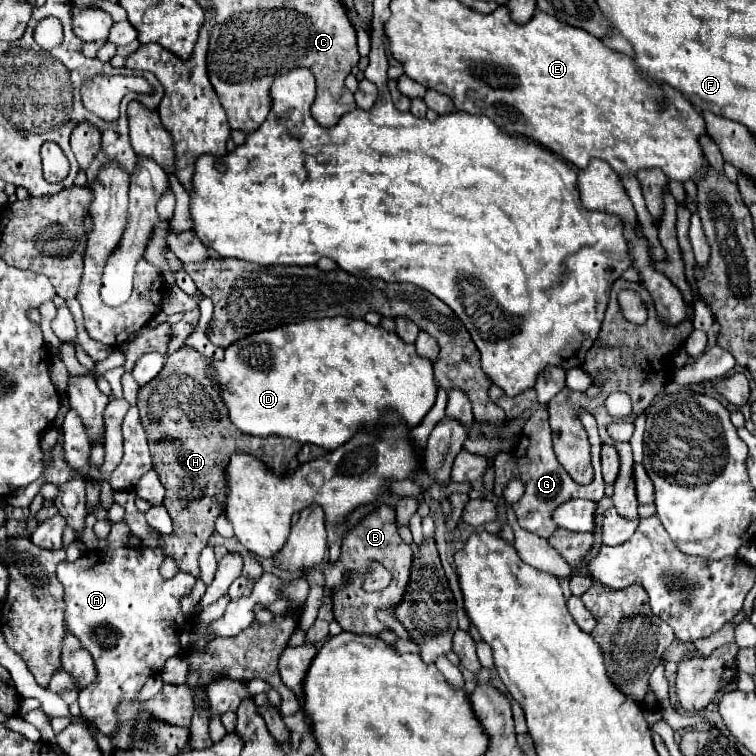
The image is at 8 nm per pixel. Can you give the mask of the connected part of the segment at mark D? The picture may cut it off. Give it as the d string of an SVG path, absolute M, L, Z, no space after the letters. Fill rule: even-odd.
M334 316L334 318L320 318L320 320L304 320L304 322L296 322L296 324L288 324L288 326L280 326L274 330L264 330L258 334L250 334L250 338L238 340L232 346L226 348L224 352L224 360L216 362L212 360L212 368L210 368L210 378L222 388L222 398L230 410L230 420L246 434L250 436L282 436L282 438L292 438L300 444L316 444L324 450L336 450L338 446L346 444L358 430L368 432L368 434L376 434L376 430L380 430L378 424L382 424L382 414L388 410L394 410L408 428L418 426L424 416L430 412L430 408L436 402L436 392L438 392L438 384L434 380L434 372L432 372L432 360L418 356L416 354L416 346L414 344L406 344L402 342L396 334L386 332L380 326L370 326L364 320L356 320L356 318L346 318L346 316Z

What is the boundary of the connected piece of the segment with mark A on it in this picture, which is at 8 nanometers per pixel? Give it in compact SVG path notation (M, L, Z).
M122 546L122 548L110 550L110 552L90 550L84 556L80 556L76 562L66 562L66 560L60 562L58 570L56 570L58 580L64 586L66 628L92 654L94 666L98 672L96 680L90 686L80 690L78 702L80 702L82 718L92 720L104 736L114 736L118 732L116 710L118 710L120 702L124 702L124 700L136 702L138 692L142 690L144 682L152 674L158 674L168 658L186 654L200 640L200 636L192 628L192 622L186 620L186 616L180 608L180 600L184 596L188 596L194 586L194 576L178 572L174 578L164 578L160 574L162 560L164 560L162 550L152 550L146 546L140 546L140 548Z

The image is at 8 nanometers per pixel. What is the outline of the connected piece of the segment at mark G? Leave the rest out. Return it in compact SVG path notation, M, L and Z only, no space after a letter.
M544 406L536 408L530 414L530 418L526 420L526 424L522 428L524 438L520 440L516 450L502 452L494 460L494 470L496 470L494 494L502 496L504 486L512 478L520 478L526 484L526 492L516 504L512 504L512 508L516 512L520 528L524 528L528 532L534 532L534 534L538 534L542 538L550 538L552 532L556 530L556 528L544 528L544 514L552 514L562 502L568 502L568 500L574 500L574 498L586 498L586 500L598 502L604 496L604 480L602 480L602 472L600 472L600 446L602 446L602 442L598 438L596 420L594 420L594 416L590 416L586 412L580 414L580 420L582 420L582 424L584 424L584 428L586 428L586 432L590 436L590 448L592 448L590 454L592 454L592 468L594 468L594 480L590 484L586 484L586 486L576 484L570 478L570 474L556 460L554 450L552 450L552 434L550 434L550 426L548 426L548 414L546 414Z

